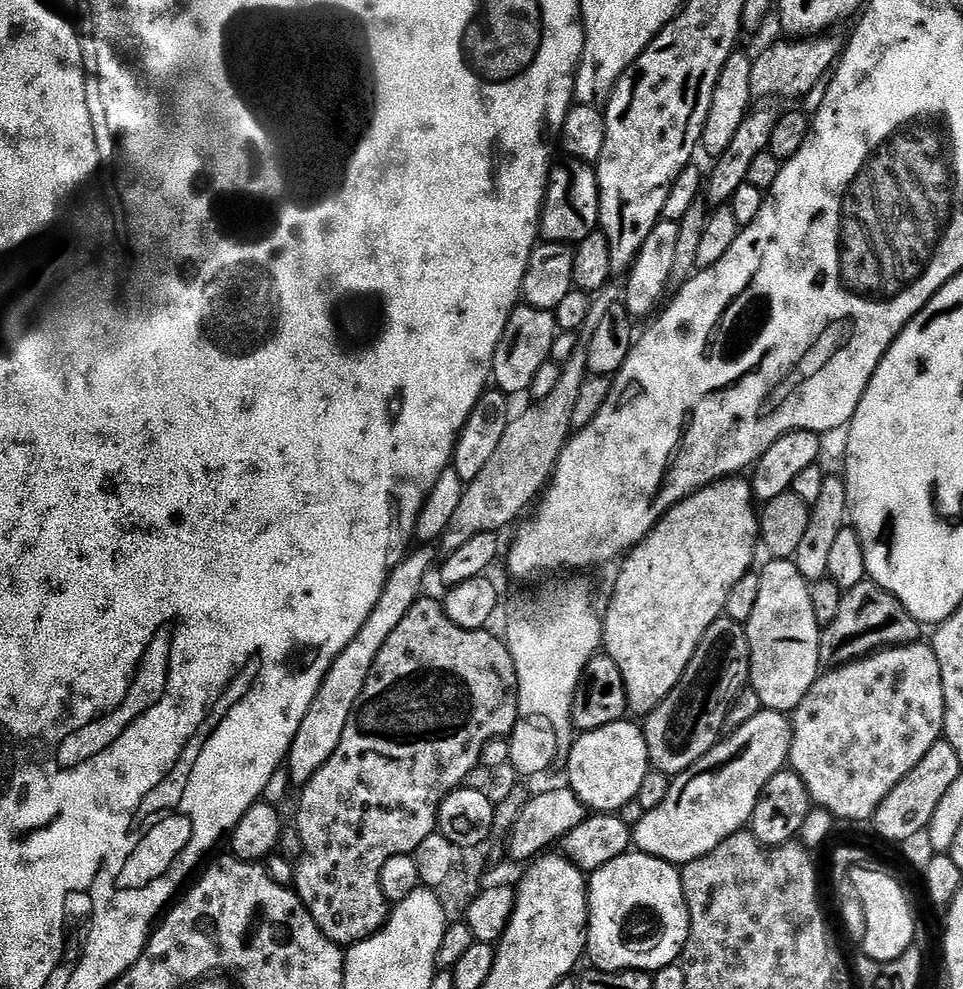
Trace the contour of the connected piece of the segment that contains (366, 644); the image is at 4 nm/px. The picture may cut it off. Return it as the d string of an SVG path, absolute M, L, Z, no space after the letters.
M380 612L376 620L365 621L354 639L340 651L335 660L331 661L328 673L325 674L320 689L316 691L316 697L312 699L312 704L304 715L304 721L300 723L296 737L292 739L292 748L286 757L286 768L293 781L307 783L309 777L328 761L330 754L334 754L352 704L358 698L362 686L368 681L368 672L372 668L374 658L397 626L396 616L384 616L384 612Z

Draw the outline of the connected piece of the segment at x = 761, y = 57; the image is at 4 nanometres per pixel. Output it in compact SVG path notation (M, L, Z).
M813 34L807 38L783 38L769 46L765 52L755 54L750 70L749 90L756 98L780 98L792 100L804 96L820 79L833 71L842 55L842 40L832 34Z

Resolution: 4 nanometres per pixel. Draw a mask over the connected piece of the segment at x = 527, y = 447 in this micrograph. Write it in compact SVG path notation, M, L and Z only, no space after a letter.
M568 330L568 338L564 337L564 340L561 340L557 335L555 341L558 348L552 348L552 350L564 350L564 354L562 354L564 358L559 362L560 374L556 386L544 399L535 401L528 410L516 417L512 416L507 421L502 438L494 449L494 453L484 464L480 474L470 483L467 483L462 493L460 505L468 512L460 514L460 518L456 522L468 522L468 532L476 534L498 532L498 529L508 525L529 503L530 506L543 491L548 480L551 479L556 460L572 432L573 425L571 426L572 416L570 412L577 404L584 386L584 378L588 376L588 346L591 337L586 332L579 332Z

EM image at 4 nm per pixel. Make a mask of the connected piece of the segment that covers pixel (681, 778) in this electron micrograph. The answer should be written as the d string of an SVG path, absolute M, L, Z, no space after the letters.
M760 710L757 716L750 717L737 732L728 734L729 732L684 772L673 775L660 804L640 816L641 820L634 824L634 844L639 851L647 856L656 856L659 860L667 860L669 864L683 866L701 860L703 856L710 854L710 850L714 850L723 840L741 831L749 823L751 814L756 809L757 796L766 782L770 782L773 774L785 767L790 720L783 712Z

